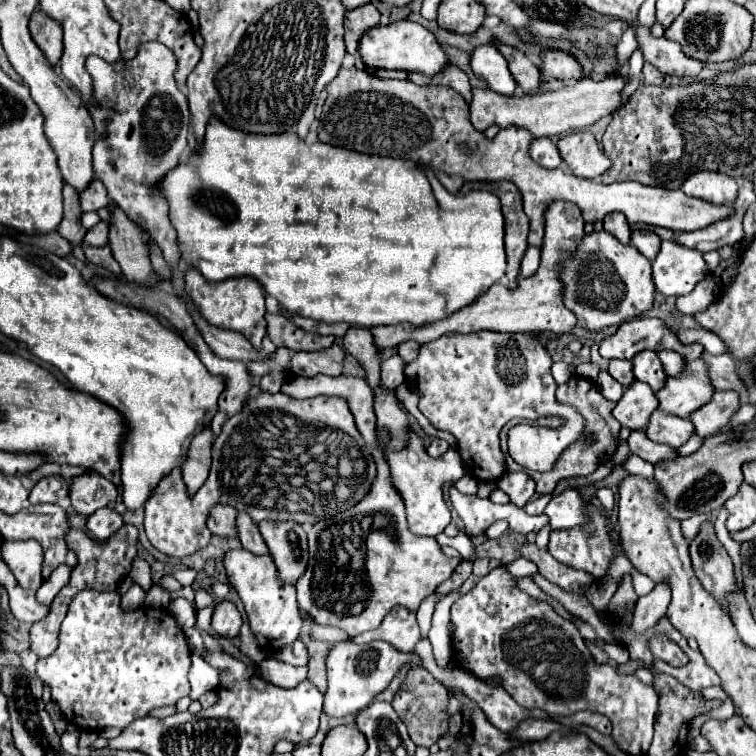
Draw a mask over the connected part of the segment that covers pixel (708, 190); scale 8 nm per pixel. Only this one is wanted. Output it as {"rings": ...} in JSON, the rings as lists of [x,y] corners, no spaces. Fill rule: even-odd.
{"rings":[[[701,170],[701,172],[691,174],[683,182],[681,190],[685,194],[695,196],[695,198],[703,198],[703,200],[709,200],[709,202],[715,202],[715,204],[727,204],[729,200],[735,200],[739,186],[727,174]]]}

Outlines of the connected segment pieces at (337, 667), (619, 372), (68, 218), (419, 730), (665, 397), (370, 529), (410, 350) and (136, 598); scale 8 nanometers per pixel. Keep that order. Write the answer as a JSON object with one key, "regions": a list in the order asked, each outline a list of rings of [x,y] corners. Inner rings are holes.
{"regions":[[[[339,642],[329,650],[327,656],[327,682],[329,688],[325,692],[323,712],[331,718],[343,718],[347,714],[357,714],[359,710],[367,708],[369,702],[383,692],[393,676],[403,666],[423,666],[417,652],[399,652],[391,644],[353,644],[353,642]]],[[[611,360],[607,372],[609,372],[623,388],[631,386],[633,380],[635,380],[635,376],[633,376],[633,372],[631,372],[631,362],[629,362],[629,360]]],[[[63,186],[63,222],[59,224],[59,234],[69,240],[71,246],[81,244],[85,236],[85,228],[81,226],[81,206],[79,206],[79,196],[71,186]]],[[[411,668],[403,688],[397,692],[393,700],[393,708],[399,718],[405,722],[411,740],[417,746],[431,746],[443,734],[443,726],[447,726],[447,702],[445,702],[445,686],[439,684],[425,668]]],[[[697,358],[687,362],[677,376],[669,376],[655,396],[663,412],[689,418],[691,412],[709,402],[713,392],[715,390],[711,390],[711,384],[707,382],[707,368],[703,366],[703,360]]],[[[377,446],[373,458],[377,462],[377,478],[375,486],[371,486],[371,494],[367,494],[367,498],[363,498],[359,506],[353,506],[337,518],[321,520],[311,528],[309,564],[305,574],[295,582],[299,608],[307,610],[315,618],[315,622],[325,626],[337,626],[345,630],[351,638],[365,630],[377,628],[385,614],[389,614],[389,610],[395,606],[403,606],[415,612],[417,606],[425,600],[425,596],[431,596],[435,586],[449,580],[457,568],[457,558],[445,556],[435,538],[411,534],[405,520],[403,500],[399,498],[399,494],[395,494],[395,488],[391,486],[381,446]]],[[[413,342],[399,344],[399,348],[397,348],[399,356],[401,356],[406,364],[412,362],[415,359],[415,352],[417,352],[417,350],[419,350],[419,346],[417,346],[417,344],[413,344]]],[[[133,584],[125,596],[121,596],[121,606],[123,610],[135,610],[135,608],[141,608],[143,606],[143,600],[145,600],[145,592],[139,584]]]]}

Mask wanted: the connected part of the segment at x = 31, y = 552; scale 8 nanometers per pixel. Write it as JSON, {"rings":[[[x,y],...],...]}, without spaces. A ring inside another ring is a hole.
{"rings":[[[7,540],[3,544],[3,560],[11,568],[11,572],[21,586],[37,590],[43,584],[43,576],[41,576],[43,550],[35,540],[27,540],[27,542]]]}

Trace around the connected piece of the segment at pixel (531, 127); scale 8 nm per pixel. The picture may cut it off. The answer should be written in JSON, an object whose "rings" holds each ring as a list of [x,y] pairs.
{"rings":[[[617,74],[617,76],[609,76],[601,82],[593,82],[589,78],[579,80],[573,86],[555,90],[555,92],[541,92],[535,96],[499,96],[491,90],[473,90],[473,102],[469,106],[471,110],[471,122],[477,130],[485,130],[485,126],[491,124],[499,124],[501,128],[507,128],[511,124],[521,126],[525,130],[529,130],[535,138],[543,138],[543,136],[557,136],[565,130],[573,130],[573,128],[587,128],[593,122],[597,122],[599,118],[613,114],[617,108],[623,106],[623,88],[629,82],[627,76]]]}

